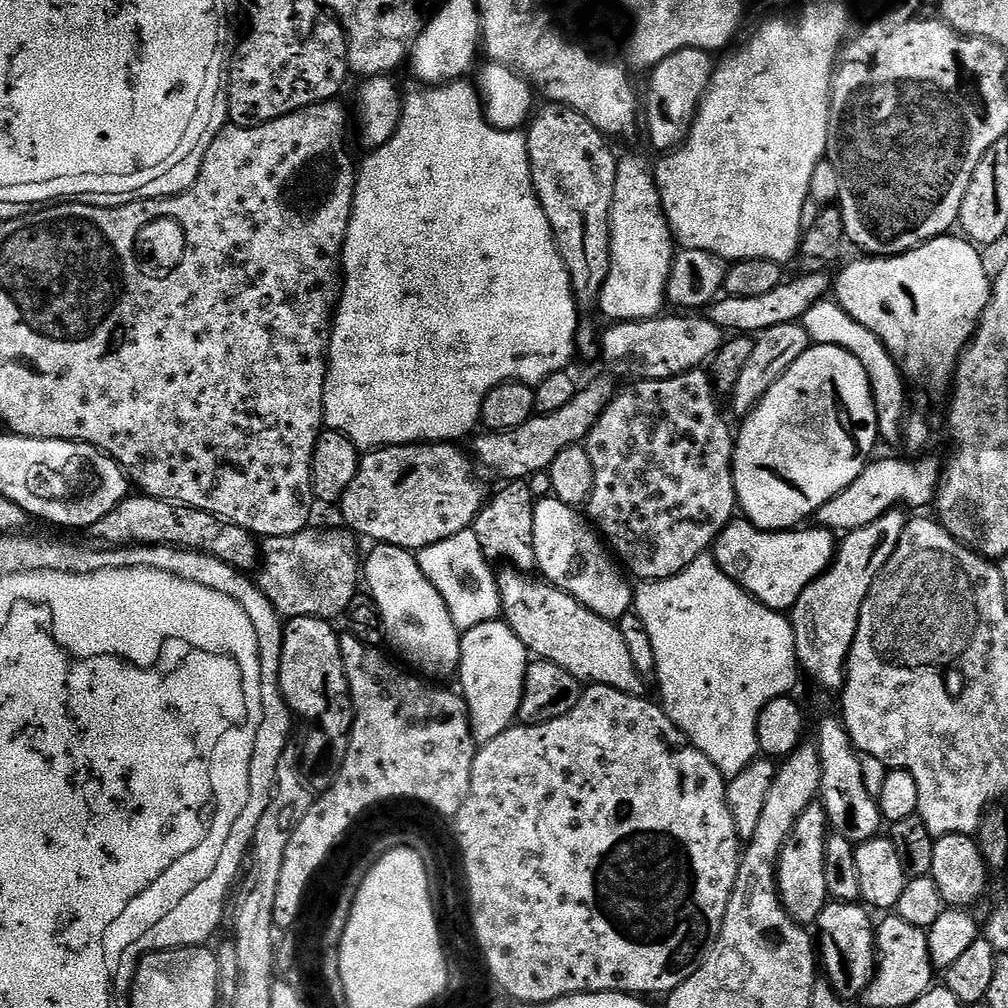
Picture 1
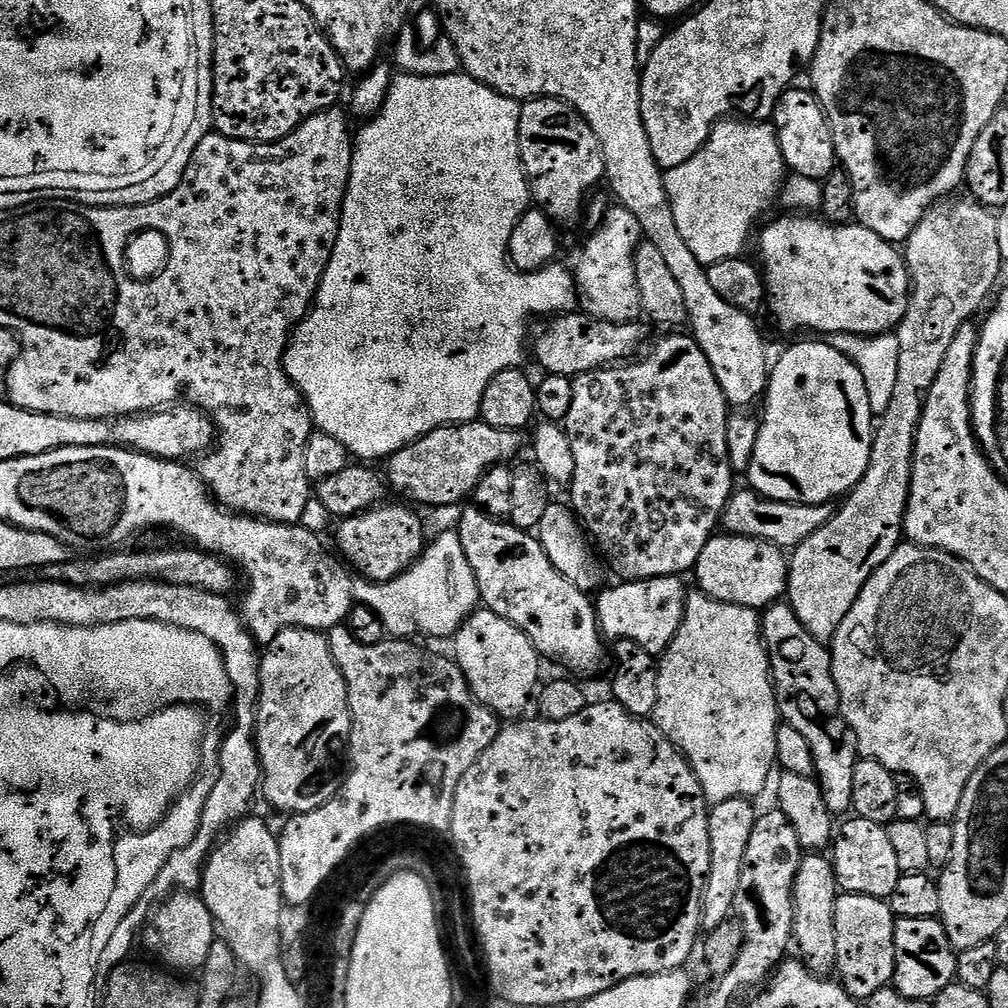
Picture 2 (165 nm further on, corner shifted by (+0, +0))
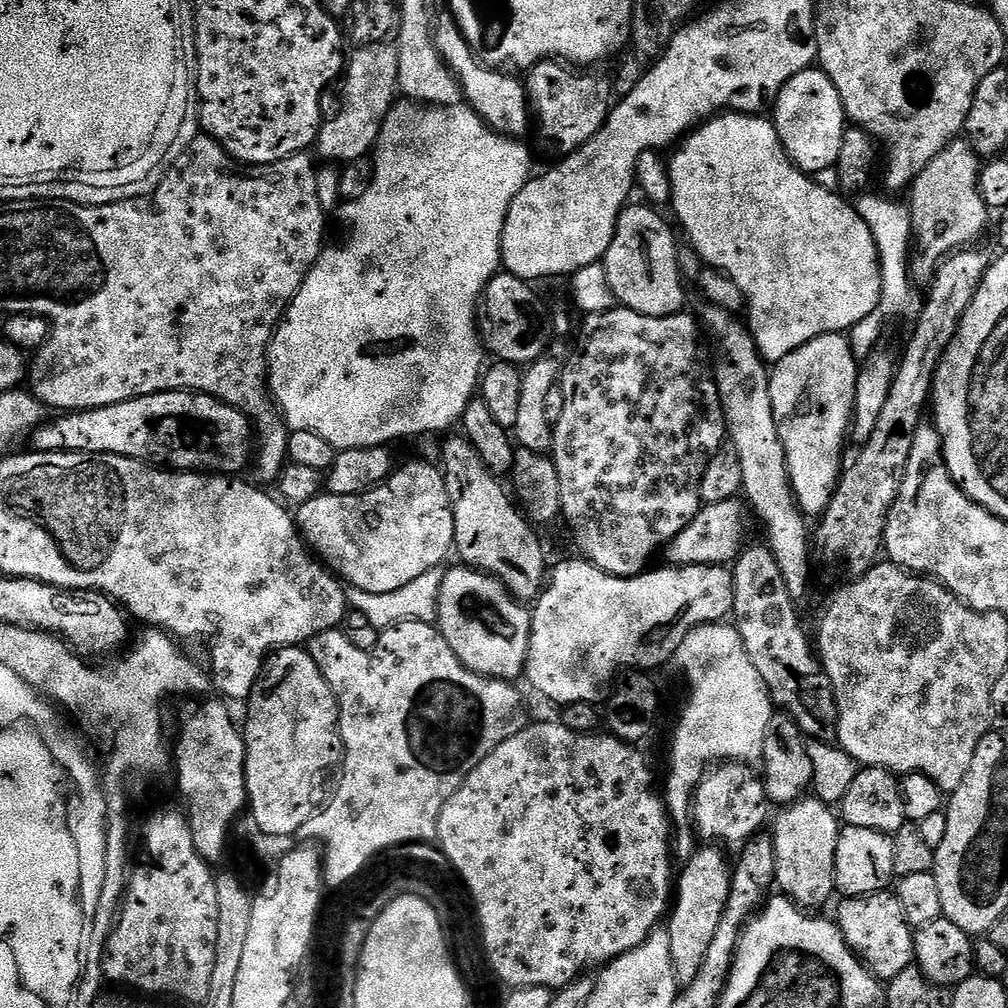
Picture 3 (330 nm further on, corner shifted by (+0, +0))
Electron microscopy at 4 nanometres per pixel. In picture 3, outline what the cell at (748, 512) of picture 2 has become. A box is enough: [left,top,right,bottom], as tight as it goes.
[662,498,753,568]

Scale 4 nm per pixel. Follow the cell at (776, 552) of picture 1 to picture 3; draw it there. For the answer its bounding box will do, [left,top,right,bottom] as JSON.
[524,559,732,706]

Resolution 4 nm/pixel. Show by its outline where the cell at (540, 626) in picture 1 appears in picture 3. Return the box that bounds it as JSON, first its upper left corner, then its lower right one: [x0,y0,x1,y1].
[442,435,546,602]

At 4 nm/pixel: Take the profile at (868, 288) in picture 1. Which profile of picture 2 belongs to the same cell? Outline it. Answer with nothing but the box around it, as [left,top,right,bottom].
[758,214,912,336]

